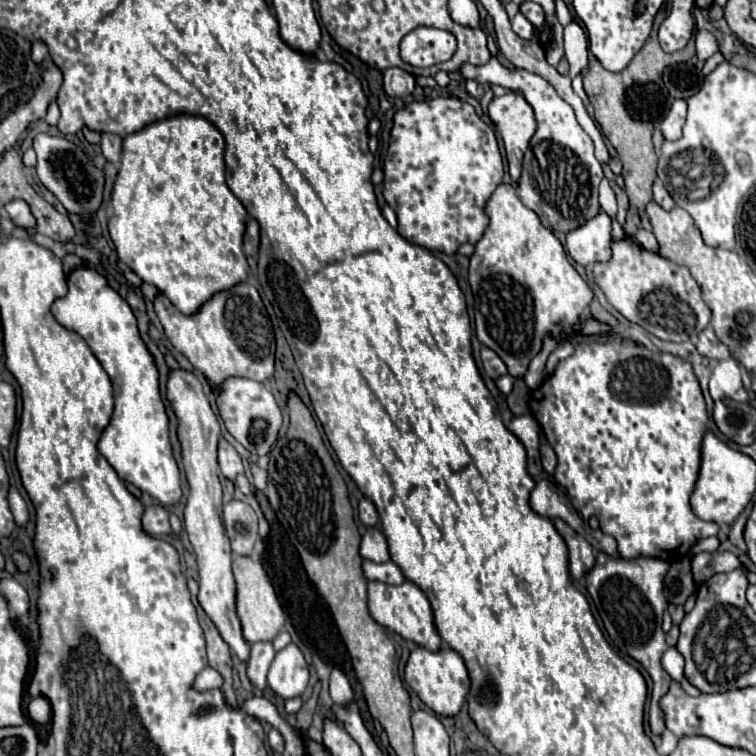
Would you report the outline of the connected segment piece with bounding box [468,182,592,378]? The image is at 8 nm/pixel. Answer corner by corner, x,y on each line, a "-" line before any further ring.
502,182
486,202
484,212
490,224
484,236
474,246
468,272
468,282
476,300
474,304
476,336
484,346
492,348
504,360
504,364
508,366
508,374
512,378
524,378
530,360
542,348
542,338
548,332
558,334
560,330
574,326
580,314
584,314
588,304
592,302
592,290
568,262
568,254
560,240
554,236
554,232
542,226
538,214
534,214
534,210
520,202
512,184

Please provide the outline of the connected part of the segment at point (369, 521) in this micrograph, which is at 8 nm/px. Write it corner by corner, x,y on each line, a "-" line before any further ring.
364,498
358,504
358,518
360,518
360,522
364,526
376,526
378,524
378,512
376,512
376,508
374,508
374,504
370,500

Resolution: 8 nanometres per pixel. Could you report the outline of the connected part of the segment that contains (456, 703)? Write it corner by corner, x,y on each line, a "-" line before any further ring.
446,646
440,652
428,652
426,648
416,648
410,654
410,660
406,664
406,682
412,686
412,690
418,692
420,700
432,712
442,714
442,716
460,714
466,702
466,696
470,692
470,674
466,670
462,656

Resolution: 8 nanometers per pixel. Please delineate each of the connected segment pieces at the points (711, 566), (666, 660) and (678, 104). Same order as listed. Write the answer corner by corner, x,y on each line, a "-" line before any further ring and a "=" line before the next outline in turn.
700,552
692,558
692,576
700,584
718,572
730,572
738,566
740,560
732,552
=
672,646
664,652
662,656
662,666
664,670
676,680
676,682
682,682
684,680
684,658
682,654
=
684,98
674,100
668,116
662,122
662,132
666,140
678,140
682,136
682,126
686,122
686,112
688,112
688,104

